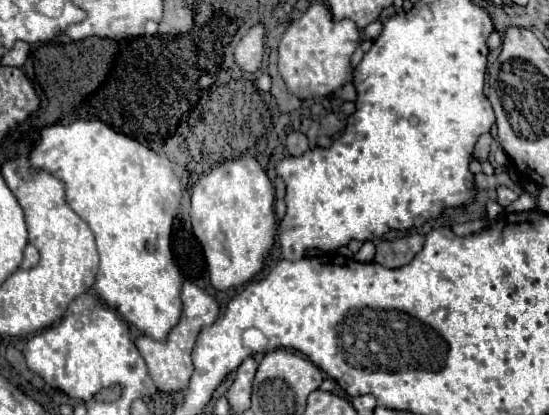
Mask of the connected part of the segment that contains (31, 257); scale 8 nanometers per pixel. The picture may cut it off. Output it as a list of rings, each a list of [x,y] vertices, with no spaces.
[[[28,244],[28,246],[26,246],[26,250],[24,250],[22,268],[32,268],[32,266],[36,266],[36,264],[38,264],[38,260],[40,260],[40,254],[38,254],[38,250],[36,250],[32,244]]]

